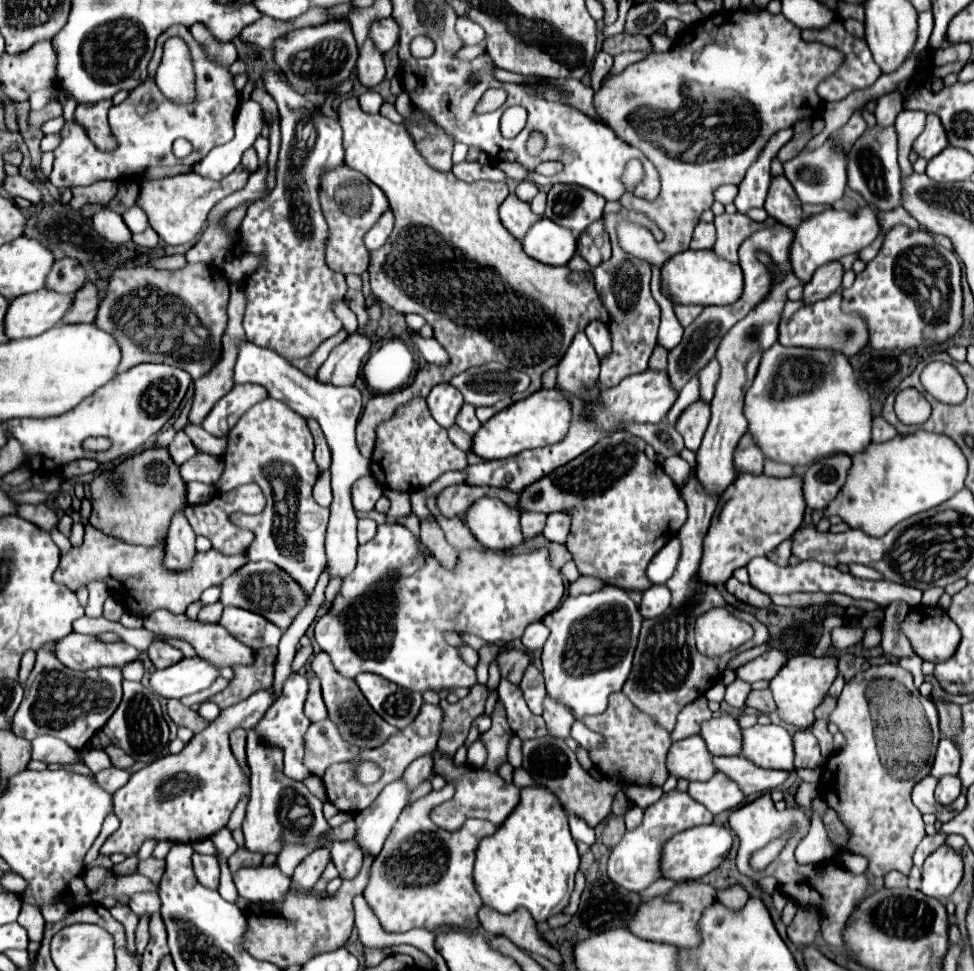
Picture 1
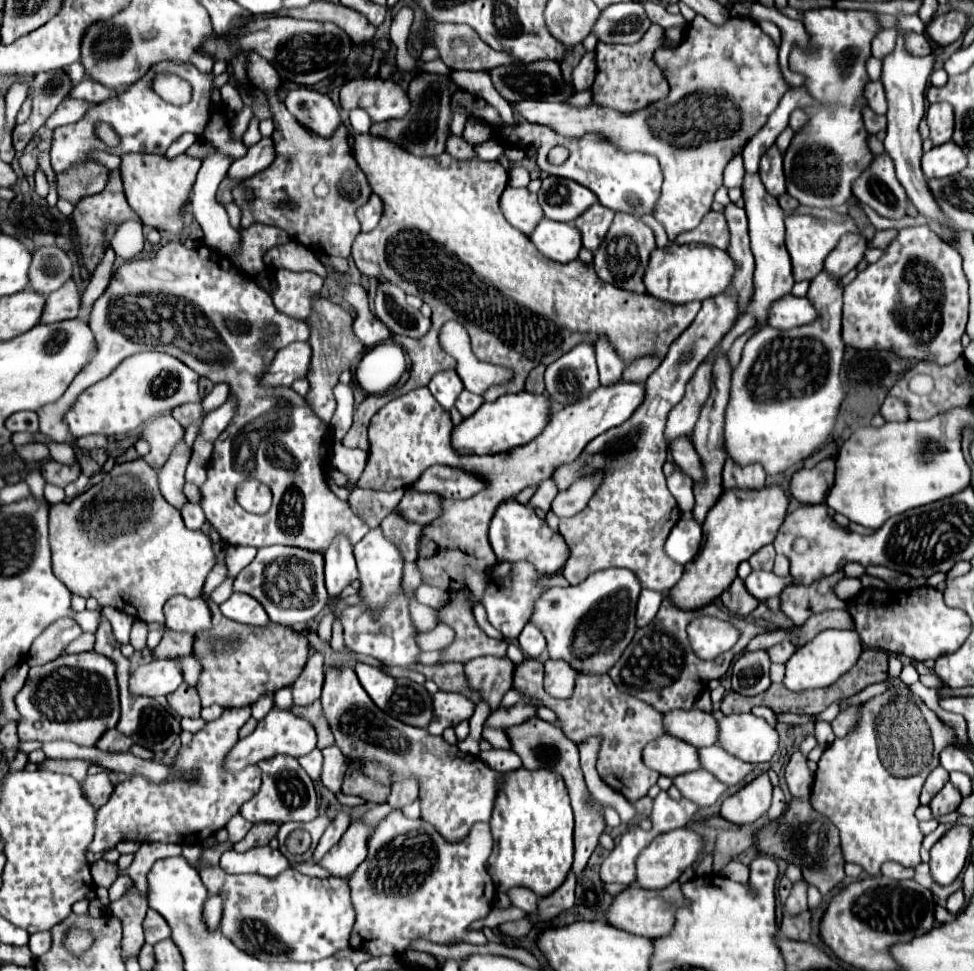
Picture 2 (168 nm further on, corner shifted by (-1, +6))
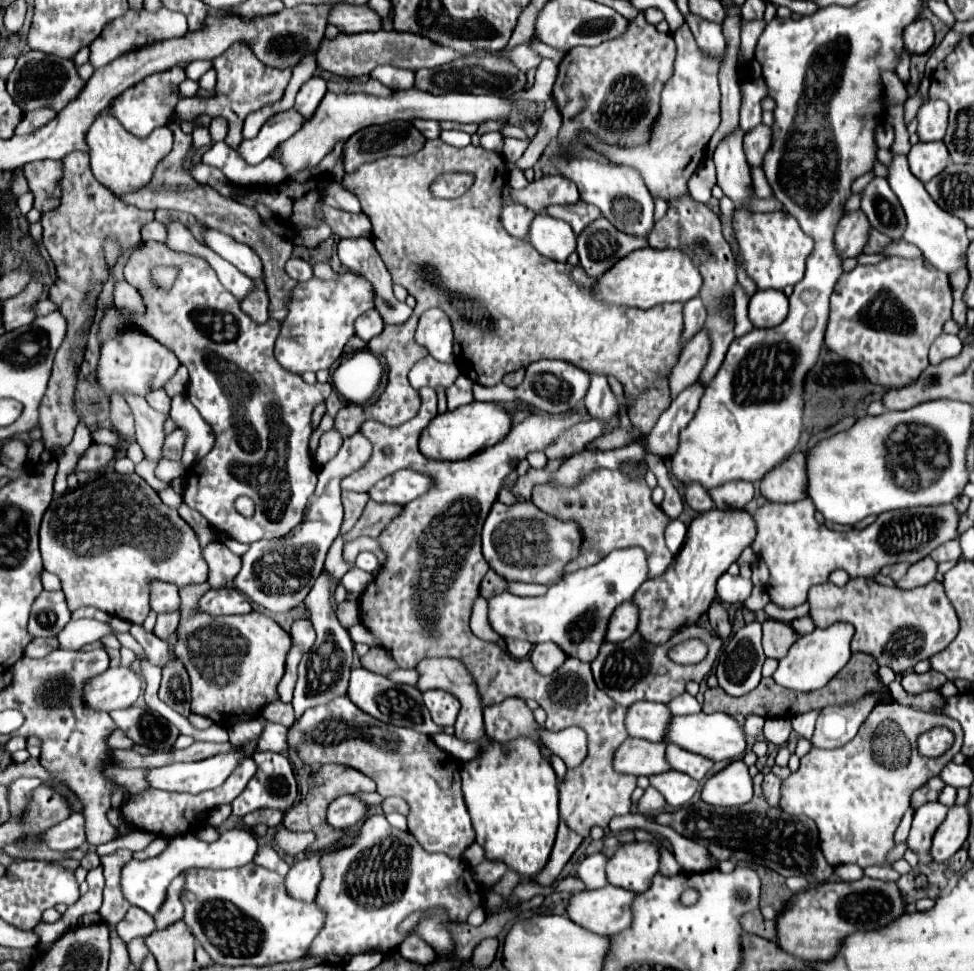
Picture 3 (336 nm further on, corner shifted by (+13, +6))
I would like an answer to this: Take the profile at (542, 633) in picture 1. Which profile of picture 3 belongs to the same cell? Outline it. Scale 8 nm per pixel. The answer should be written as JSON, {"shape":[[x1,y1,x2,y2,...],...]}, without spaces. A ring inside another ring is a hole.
{"shape":[[507,638,505,640,505,644,507,644,507,650,509,650,509,654,513,654,515,658,527,658,529,656,529,652,531,652,531,648,533,648,533,644,531,642,525,642,525,640,515,640,515,638]]}

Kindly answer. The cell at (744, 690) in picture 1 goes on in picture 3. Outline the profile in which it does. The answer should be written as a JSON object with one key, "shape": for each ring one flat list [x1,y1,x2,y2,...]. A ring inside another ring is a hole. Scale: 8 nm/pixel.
{"shape":[[761,622,741,626,721,650,715,674,719,686,731,696,743,696,757,688,765,654,761,648]]}

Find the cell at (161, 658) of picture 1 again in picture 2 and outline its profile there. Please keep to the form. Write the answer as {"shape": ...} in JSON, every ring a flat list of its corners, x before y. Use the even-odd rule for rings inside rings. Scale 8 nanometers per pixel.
{"shape":[[165,632,159,646,153,650,155,658,179,658,193,652,193,636,183,632]]}

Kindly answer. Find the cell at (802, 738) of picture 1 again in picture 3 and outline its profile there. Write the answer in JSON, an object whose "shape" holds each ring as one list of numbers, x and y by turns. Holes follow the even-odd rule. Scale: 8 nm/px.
{"shape":[[767,774,765,780,763,780,763,784,761,784,761,788,763,788,763,794,765,794,767,804,769,804,769,806,779,806,781,780,779,780,775,774]]}

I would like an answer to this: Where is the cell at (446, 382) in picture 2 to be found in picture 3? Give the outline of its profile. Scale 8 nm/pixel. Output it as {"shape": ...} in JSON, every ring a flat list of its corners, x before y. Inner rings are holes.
{"shape":[[431,356,427,358,421,358,409,372,409,382,415,390,423,388,423,386,431,386,431,388,437,388,437,386,443,386,443,388,449,388,457,376,459,376,459,368,453,364,453,362,439,362]]}

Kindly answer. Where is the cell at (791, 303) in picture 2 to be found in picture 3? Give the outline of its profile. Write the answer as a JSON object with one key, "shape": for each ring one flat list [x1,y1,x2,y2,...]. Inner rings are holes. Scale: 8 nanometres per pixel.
{"shape":[[757,290,749,300,749,320,755,328,773,328,787,316,787,296,781,290]]}

